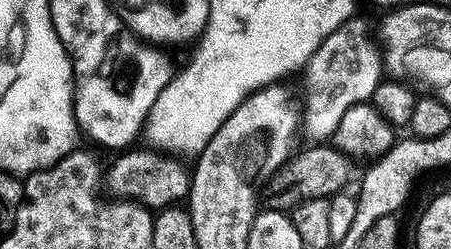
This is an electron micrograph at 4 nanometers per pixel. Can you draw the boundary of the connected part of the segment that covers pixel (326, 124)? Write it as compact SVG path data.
M353 16L342 23L310 56L302 71L304 77L304 110L302 106L302 130L316 144L331 139L338 128L338 120L346 116L351 106L368 102L374 88L382 81L382 54L377 43L368 35L368 26Z

